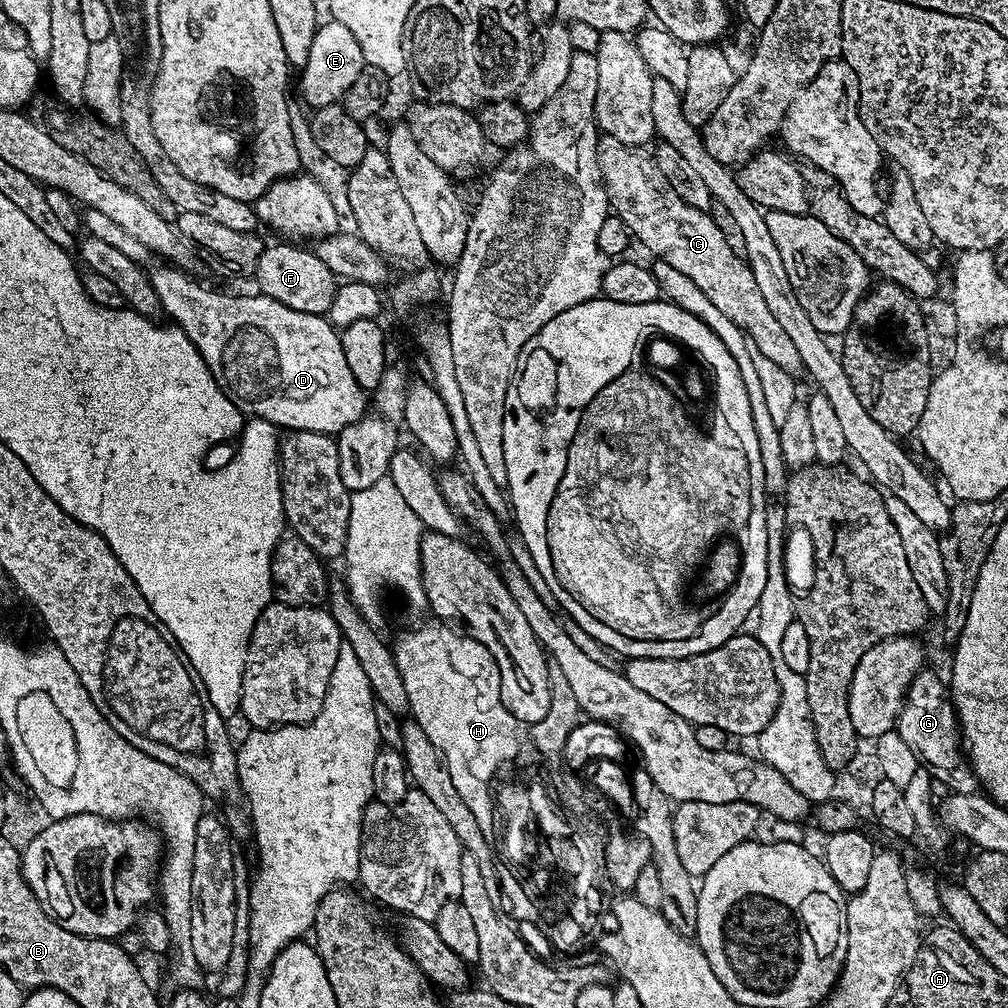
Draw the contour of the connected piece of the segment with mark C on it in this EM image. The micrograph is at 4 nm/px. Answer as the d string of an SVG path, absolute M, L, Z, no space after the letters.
M632 142L620 143L624 144L618 145L602 160L611 211L624 221L624 227L635 239L637 236L644 243L646 251L653 252L656 260L664 260L674 266L674 270L682 270L682 274L686 274L686 278L690 278L690 282L694 282L734 326L744 331L753 348L762 350L774 366L799 373L798 350L774 314L770 314L770 306L766 306L766 298L762 298L758 282L754 282L747 259L738 257L726 246L721 230L708 212L683 201L664 173L661 161L644 149L647 147Z

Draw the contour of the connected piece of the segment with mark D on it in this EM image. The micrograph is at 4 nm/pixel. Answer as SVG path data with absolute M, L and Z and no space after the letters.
M165 264L149 271L161 309L180 327L214 374L220 387L248 418L268 420L280 430L310 430L335 437L369 411L369 393L358 384L342 351L340 332L324 316L290 310L274 298L253 294L224 294L212 290L179 267Z

